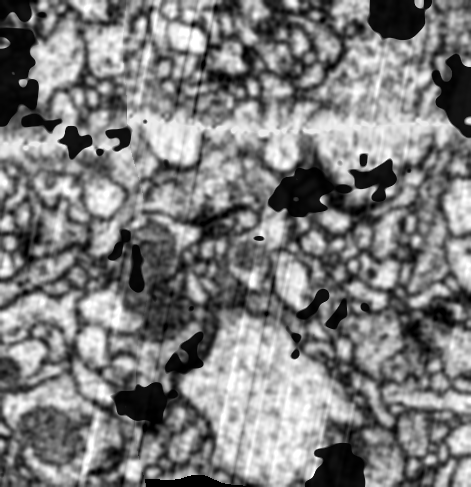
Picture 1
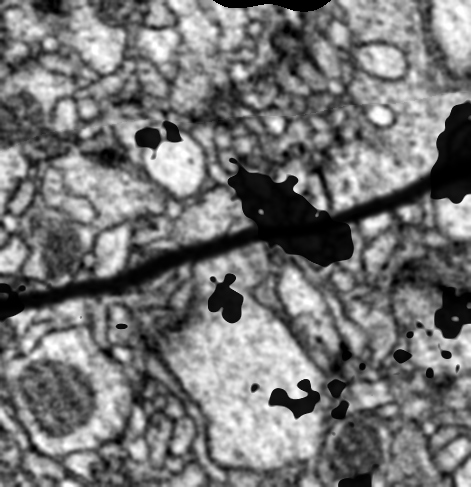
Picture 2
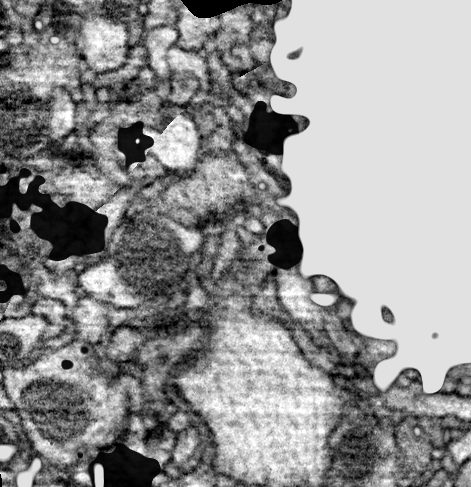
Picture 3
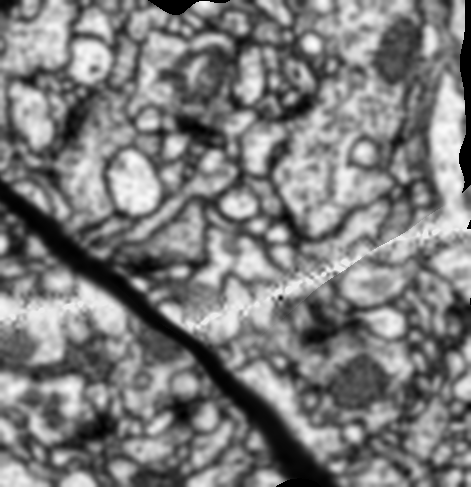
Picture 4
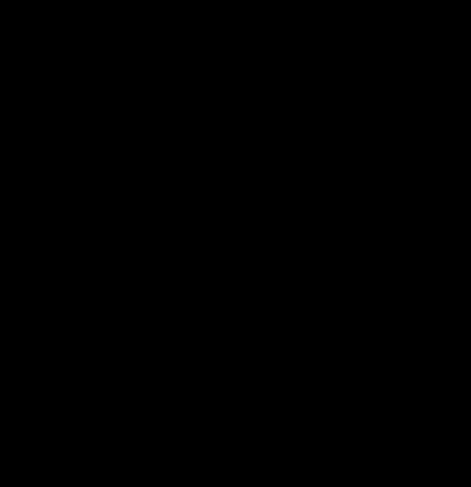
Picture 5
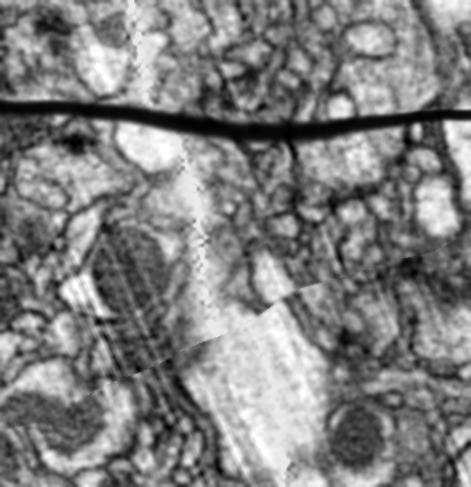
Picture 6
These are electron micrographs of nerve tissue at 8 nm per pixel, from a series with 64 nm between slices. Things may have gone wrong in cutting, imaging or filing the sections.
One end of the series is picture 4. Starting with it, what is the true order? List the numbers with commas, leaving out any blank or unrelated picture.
4, 1, 3, 6, 2

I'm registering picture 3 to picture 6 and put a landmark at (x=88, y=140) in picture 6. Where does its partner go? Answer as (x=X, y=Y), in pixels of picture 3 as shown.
(x=89, y=154)

